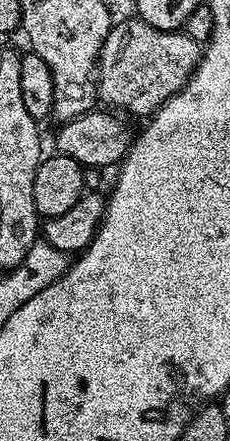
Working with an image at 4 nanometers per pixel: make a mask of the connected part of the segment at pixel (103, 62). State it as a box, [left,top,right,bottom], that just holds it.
[98,16,203,114]

